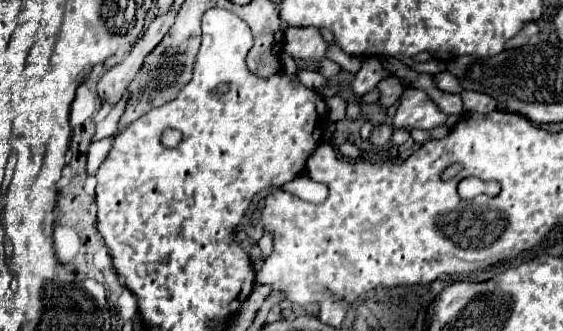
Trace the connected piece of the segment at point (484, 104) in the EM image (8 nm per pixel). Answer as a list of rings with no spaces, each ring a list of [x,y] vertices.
[[[462,91],[462,101],[464,101],[464,111],[474,111],[474,113],[490,113],[498,105],[492,97],[478,91]]]

